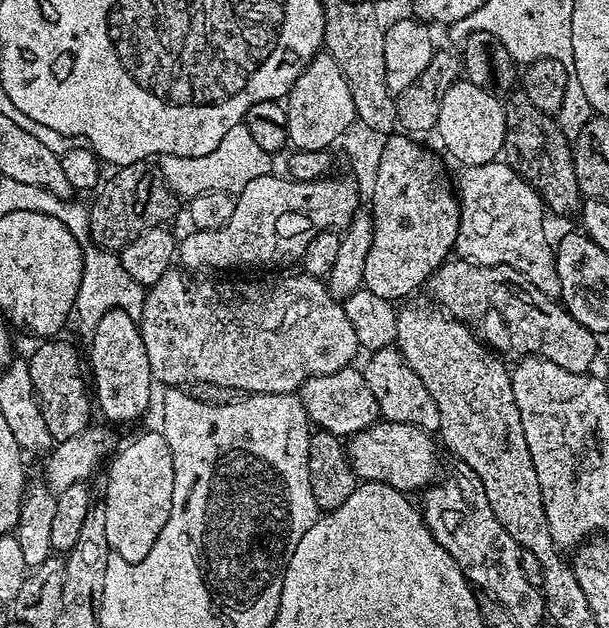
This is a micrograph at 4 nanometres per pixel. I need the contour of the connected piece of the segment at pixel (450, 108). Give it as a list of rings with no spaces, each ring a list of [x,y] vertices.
[[[460,80],[454,82],[441,100],[437,135],[443,146],[464,168],[496,161],[504,153],[505,116],[504,103],[485,88]]]

